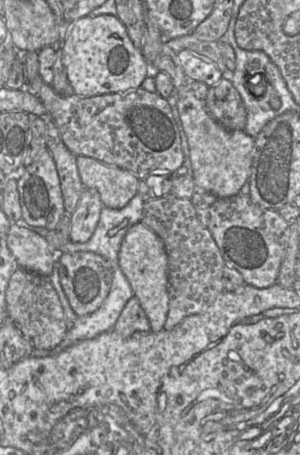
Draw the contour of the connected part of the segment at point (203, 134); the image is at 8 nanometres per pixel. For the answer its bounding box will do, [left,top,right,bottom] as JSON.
[177,84,255,198]

